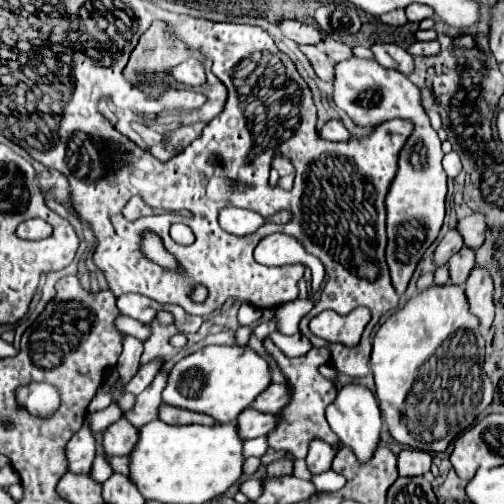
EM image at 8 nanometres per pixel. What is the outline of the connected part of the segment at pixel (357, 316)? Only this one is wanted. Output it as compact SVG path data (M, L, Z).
M357 307L349 315L339 315L335 311L323 311L311 319L311 331L331 343L341 343L345 347L355 347L361 341L361 333L371 319L367 307Z

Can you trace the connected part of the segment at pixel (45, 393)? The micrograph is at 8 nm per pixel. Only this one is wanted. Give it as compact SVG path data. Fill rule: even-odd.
M29 383L15 391L15 399L19 407L29 411L35 417L47 419L51 417L61 403L59 391L49 383Z

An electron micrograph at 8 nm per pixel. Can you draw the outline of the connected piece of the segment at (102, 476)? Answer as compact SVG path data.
M105 453L103 455L97 455L95 457L95 467L91 471L91 477L93 479L99 479L99 483L103 483L103 481L107 481L111 477L111 473L113 473L113 469L111 469L111 465L107 461L107 455Z

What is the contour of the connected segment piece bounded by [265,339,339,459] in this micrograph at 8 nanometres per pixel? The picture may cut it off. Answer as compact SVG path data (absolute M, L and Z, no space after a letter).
M269 339L265 341L265 347L269 349L269 353L277 359L279 367L283 369L285 373L285 379L291 383L291 387L295 387L295 395L289 403L289 407L283 409L283 423L279 423L279 427L275 427L275 431L269 437L269 445L277 451L287 451L291 453L295 459L305 459L307 451L309 451L309 441L311 439L323 439L327 441L331 447L337 447L339 439L337 435L331 431L327 419L325 419L325 409L327 405L331 405L335 401L335 395L337 395L337 389L335 385L325 379L323 375L319 375L317 367L319 365L328 364L331 359L331 353L327 349L311 349L309 353L301 355L301 357L293 357L289 359L281 349L277 349Z

